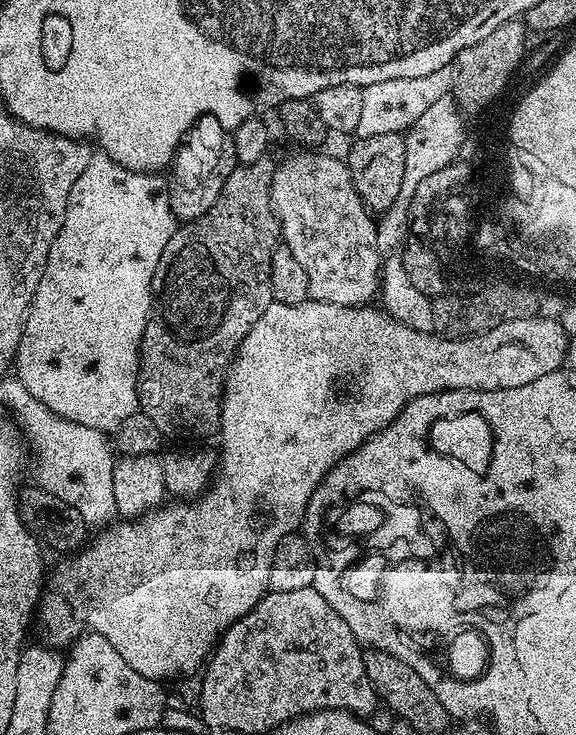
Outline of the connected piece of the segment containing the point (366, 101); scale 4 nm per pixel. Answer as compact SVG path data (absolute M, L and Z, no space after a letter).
M449 66L434 70L434 74L422 74L422 78L389 78L387 82L363 85L362 111L355 135L362 137L408 132L412 124L416 123L434 102L453 91L455 82L455 67Z

